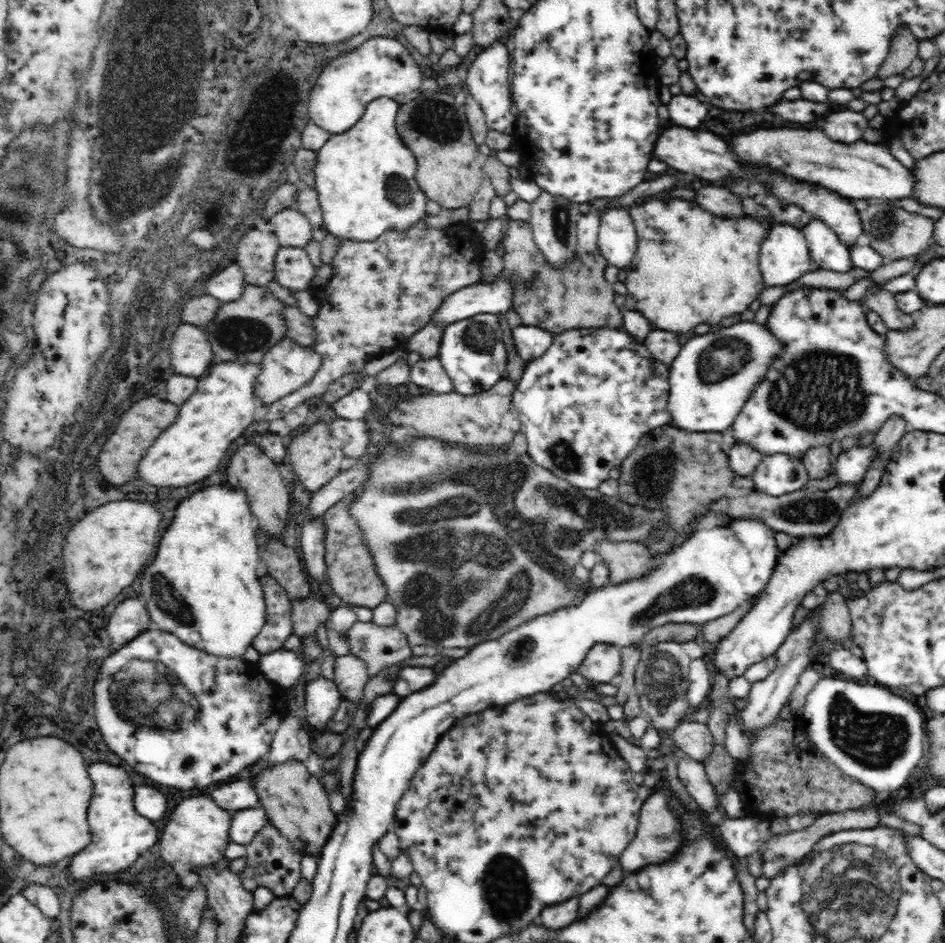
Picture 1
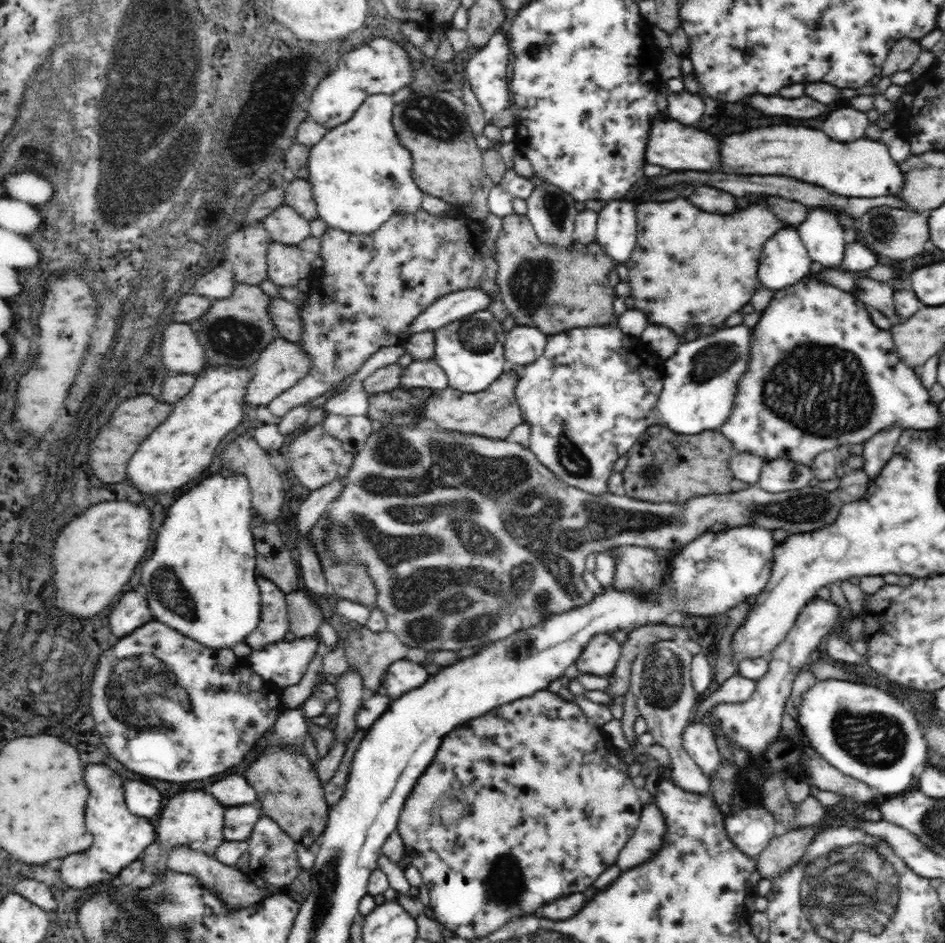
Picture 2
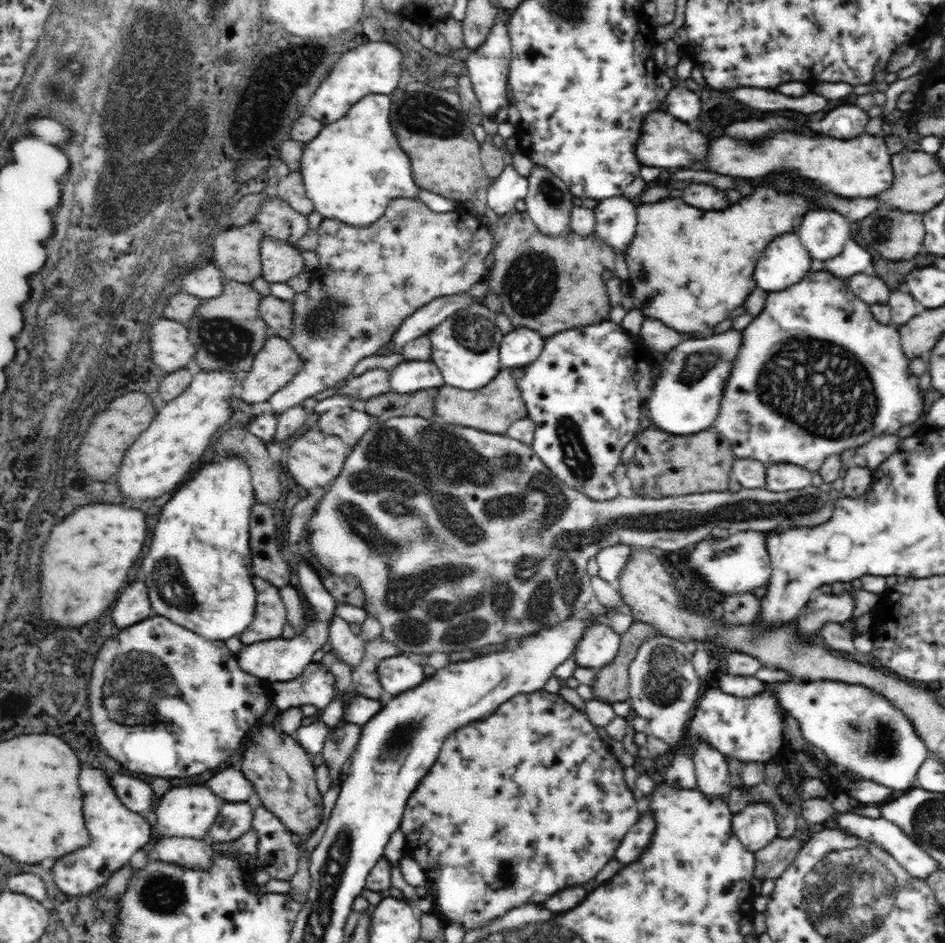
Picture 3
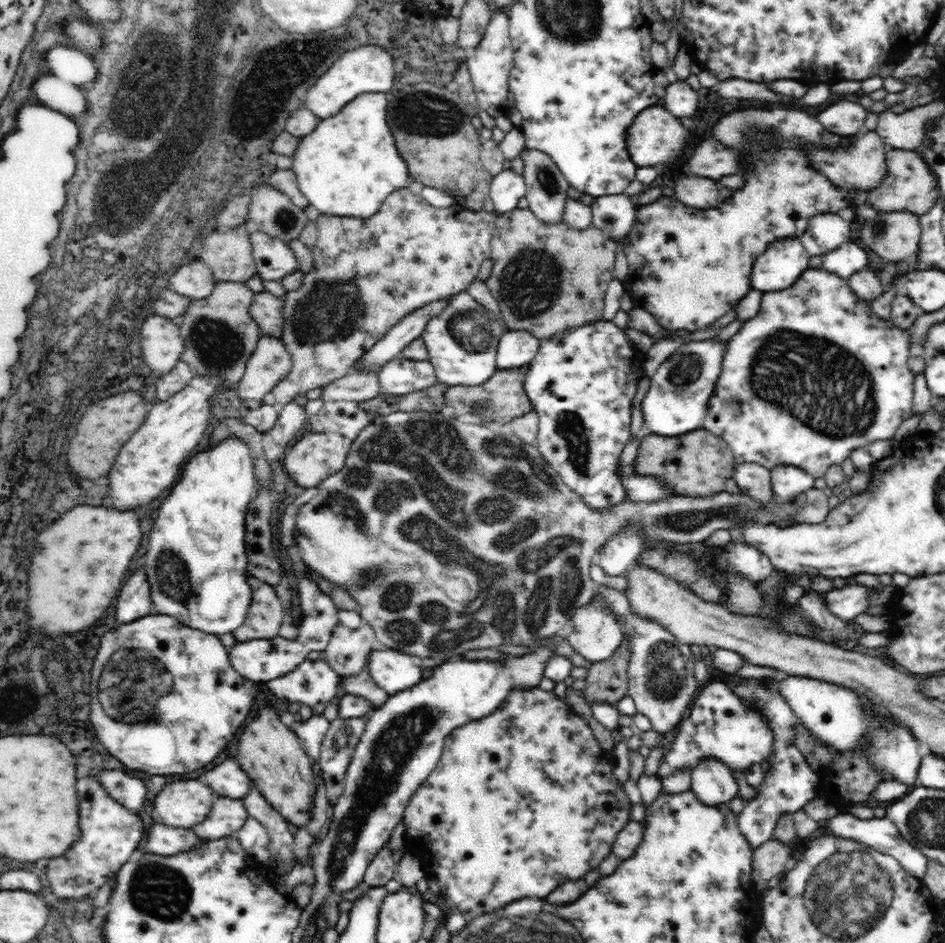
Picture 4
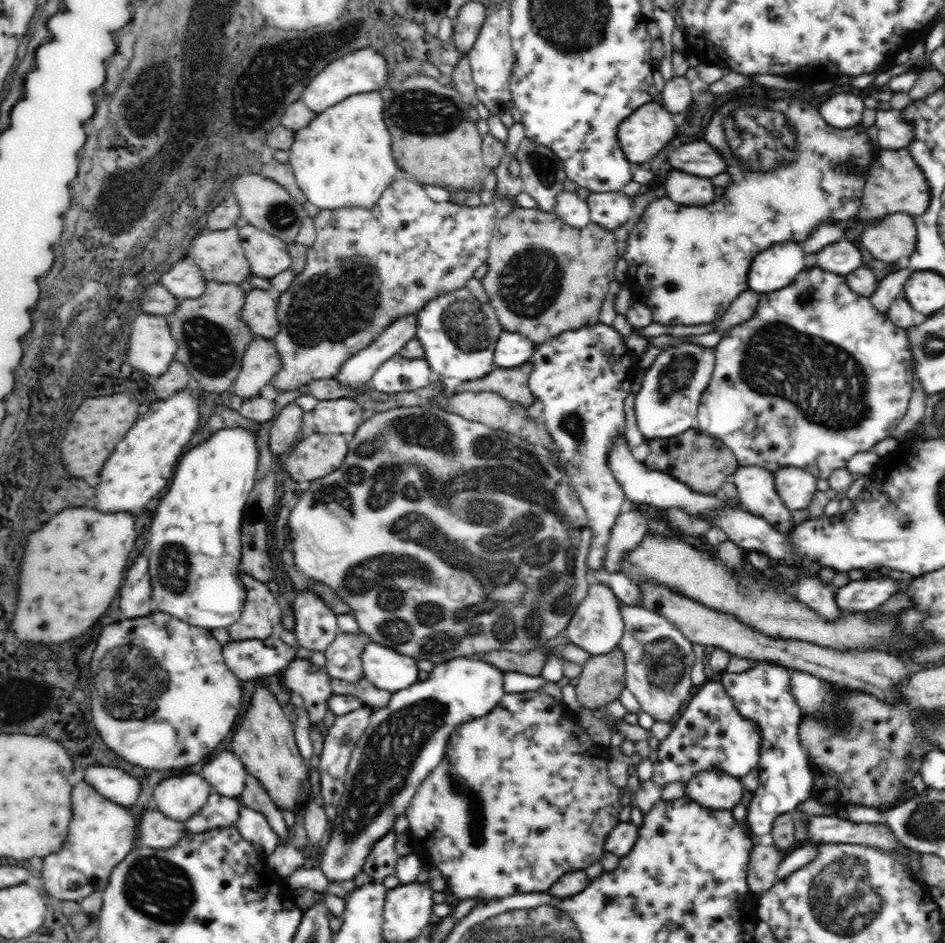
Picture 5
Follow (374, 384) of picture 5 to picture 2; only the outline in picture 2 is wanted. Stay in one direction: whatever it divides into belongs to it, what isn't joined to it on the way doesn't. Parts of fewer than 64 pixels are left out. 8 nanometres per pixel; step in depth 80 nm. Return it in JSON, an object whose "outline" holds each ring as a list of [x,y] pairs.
{"outline":[[[432,359],[414,360],[403,370],[401,376],[403,388],[431,389],[434,392],[446,390],[449,380],[441,366]]]}

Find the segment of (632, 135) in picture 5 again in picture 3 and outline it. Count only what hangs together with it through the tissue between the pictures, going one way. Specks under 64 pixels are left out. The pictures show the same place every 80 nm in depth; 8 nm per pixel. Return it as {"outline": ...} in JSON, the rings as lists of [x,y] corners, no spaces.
{"outline":[[[664,111],[648,113],[641,124],[640,142],[636,145],[636,157],[642,166],[658,166],[658,168],[676,168],[676,166],[690,166],[700,152],[704,152],[704,144],[708,138],[702,132],[690,130],[672,114]]]}

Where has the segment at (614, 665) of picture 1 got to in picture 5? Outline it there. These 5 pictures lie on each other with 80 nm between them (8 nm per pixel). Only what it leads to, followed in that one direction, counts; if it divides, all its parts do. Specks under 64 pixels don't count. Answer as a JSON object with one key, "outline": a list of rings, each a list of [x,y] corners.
{"outline":[[[593,583],[587,595],[576,608],[567,629],[567,638],[590,656],[606,655],[614,651],[622,640],[625,623],[621,616],[620,602],[610,587]]]}

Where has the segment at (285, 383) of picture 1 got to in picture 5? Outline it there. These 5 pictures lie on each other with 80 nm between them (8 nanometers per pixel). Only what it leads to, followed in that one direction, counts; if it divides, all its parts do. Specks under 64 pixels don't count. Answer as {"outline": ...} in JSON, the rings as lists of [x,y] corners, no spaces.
{"outline":[[[254,338],[247,346],[232,393],[244,400],[260,395],[262,387],[280,370],[280,364],[280,354],[273,339]]]}

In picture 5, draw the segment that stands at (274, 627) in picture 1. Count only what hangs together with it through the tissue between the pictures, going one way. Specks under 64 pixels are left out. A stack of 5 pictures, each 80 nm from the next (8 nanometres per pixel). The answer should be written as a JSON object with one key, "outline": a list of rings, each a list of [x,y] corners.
{"outline":[[[241,572],[239,578],[245,587],[245,604],[240,620],[237,620],[236,624],[232,624],[232,626],[227,629],[230,632],[232,641],[271,639],[274,627],[281,625],[281,619],[283,617],[274,593],[266,583],[256,580],[249,574]]]}

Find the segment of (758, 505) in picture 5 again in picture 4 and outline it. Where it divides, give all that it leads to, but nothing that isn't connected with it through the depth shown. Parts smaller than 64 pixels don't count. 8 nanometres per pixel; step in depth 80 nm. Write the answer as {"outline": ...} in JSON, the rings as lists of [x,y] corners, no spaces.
{"outline":[[[736,463],[733,476],[742,493],[762,506],[772,506],[771,472],[756,463]]]}

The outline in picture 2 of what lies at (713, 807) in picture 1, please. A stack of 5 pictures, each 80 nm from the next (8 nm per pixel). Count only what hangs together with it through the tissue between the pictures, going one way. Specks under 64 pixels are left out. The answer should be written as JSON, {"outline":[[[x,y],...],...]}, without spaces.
{"outline":[[[672,640],[656,642],[633,659],[629,690],[636,697],[638,710],[647,722],[647,731],[654,736],[657,745],[670,753],[672,766],[666,776],[686,792],[710,795],[709,776],[704,774],[703,768],[692,760],[683,746],[683,731],[692,722],[692,714],[699,701],[690,677],[692,659],[684,646]]]}

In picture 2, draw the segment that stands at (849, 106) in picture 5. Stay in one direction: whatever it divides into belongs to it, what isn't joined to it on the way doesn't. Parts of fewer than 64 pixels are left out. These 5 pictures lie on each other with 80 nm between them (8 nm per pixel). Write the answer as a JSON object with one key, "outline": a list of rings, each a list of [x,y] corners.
{"outline":[[[842,108],[828,114],[828,118],[822,122],[822,130],[832,140],[856,141],[864,137],[864,132],[871,123],[864,112],[858,112],[854,108]]]}

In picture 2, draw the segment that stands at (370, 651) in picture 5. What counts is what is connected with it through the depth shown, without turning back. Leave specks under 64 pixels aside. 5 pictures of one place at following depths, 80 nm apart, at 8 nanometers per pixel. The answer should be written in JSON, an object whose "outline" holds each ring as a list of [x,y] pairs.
{"outline":[[[402,659],[393,661],[383,678],[382,689],[392,700],[400,698],[405,692],[420,688],[431,676],[421,664]]]}

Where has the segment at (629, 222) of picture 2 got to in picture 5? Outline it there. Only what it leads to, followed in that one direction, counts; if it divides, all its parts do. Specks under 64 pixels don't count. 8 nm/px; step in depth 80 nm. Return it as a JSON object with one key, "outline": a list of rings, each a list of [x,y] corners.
{"outline":[[[623,192],[592,193],[587,201],[591,221],[614,232],[632,218],[633,202]]]}

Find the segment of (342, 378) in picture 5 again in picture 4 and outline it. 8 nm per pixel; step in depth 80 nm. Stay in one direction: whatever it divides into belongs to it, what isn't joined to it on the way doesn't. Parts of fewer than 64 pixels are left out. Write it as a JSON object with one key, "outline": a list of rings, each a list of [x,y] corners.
{"outline":[[[445,299],[436,300],[401,318],[398,324],[395,324],[368,352],[361,356],[364,370],[379,371],[389,360],[401,356],[404,347],[420,337],[429,319],[440,313],[445,306]]]}

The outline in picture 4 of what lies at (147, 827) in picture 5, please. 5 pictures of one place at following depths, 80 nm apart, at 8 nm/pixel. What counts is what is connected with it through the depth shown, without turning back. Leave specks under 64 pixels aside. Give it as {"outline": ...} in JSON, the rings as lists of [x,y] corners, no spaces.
{"outline":[[[154,823],[146,836],[146,848],[148,852],[160,856],[176,856],[192,850],[202,842],[192,829],[168,827],[162,823]]]}

